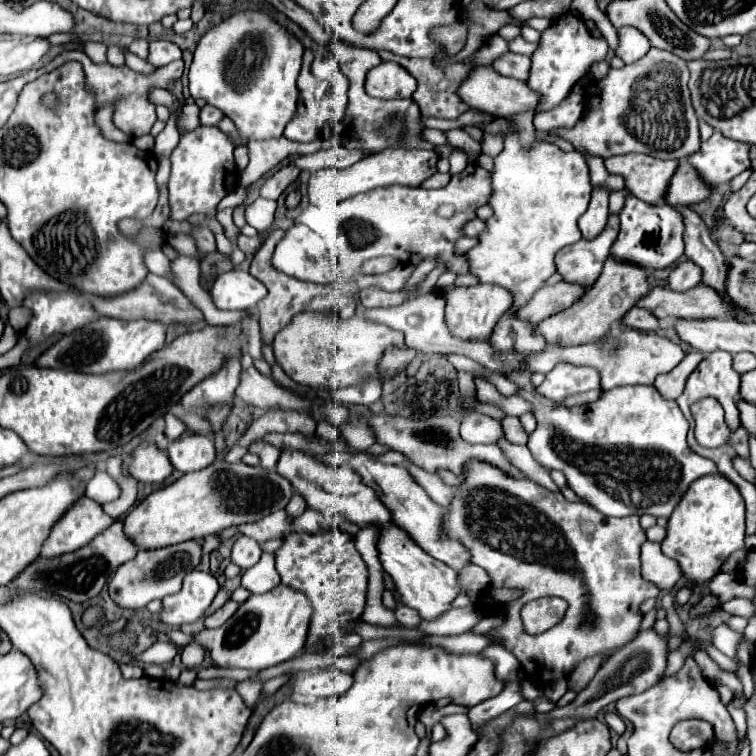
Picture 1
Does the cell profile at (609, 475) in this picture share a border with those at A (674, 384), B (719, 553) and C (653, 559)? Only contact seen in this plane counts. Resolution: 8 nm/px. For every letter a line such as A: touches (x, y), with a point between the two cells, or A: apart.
A: touches (661, 396)
B: touches (687, 490)
C: apart

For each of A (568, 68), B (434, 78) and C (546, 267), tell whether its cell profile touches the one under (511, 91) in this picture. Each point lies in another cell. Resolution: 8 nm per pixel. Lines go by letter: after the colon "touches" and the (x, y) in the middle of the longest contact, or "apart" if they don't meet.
A: touches (536, 92)
B: touches (459, 88)
C: touches (525, 112)

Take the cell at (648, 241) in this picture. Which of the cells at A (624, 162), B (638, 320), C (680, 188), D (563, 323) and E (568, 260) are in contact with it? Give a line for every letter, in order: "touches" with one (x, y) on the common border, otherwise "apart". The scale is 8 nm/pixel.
A: touches (643, 200)
B: apart
C: touches (669, 204)
D: touches (628, 261)
E: touches (617, 234)

